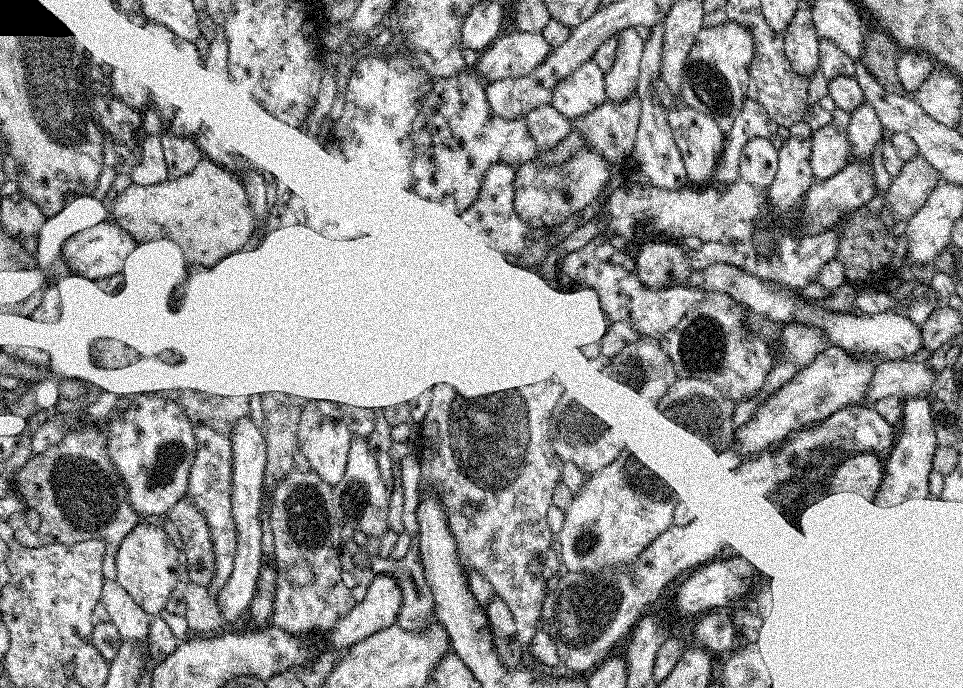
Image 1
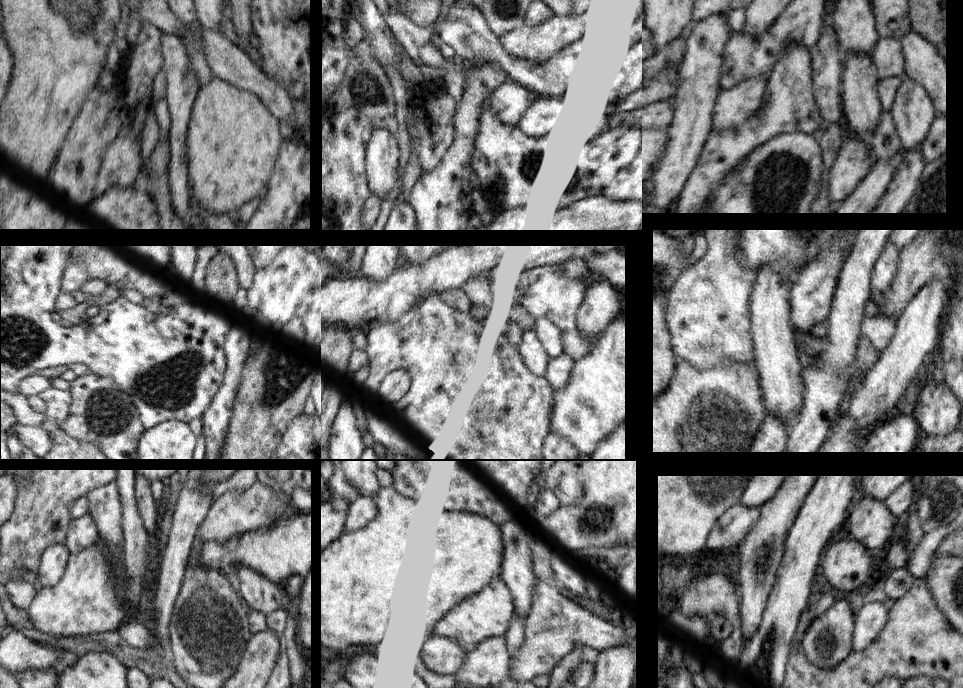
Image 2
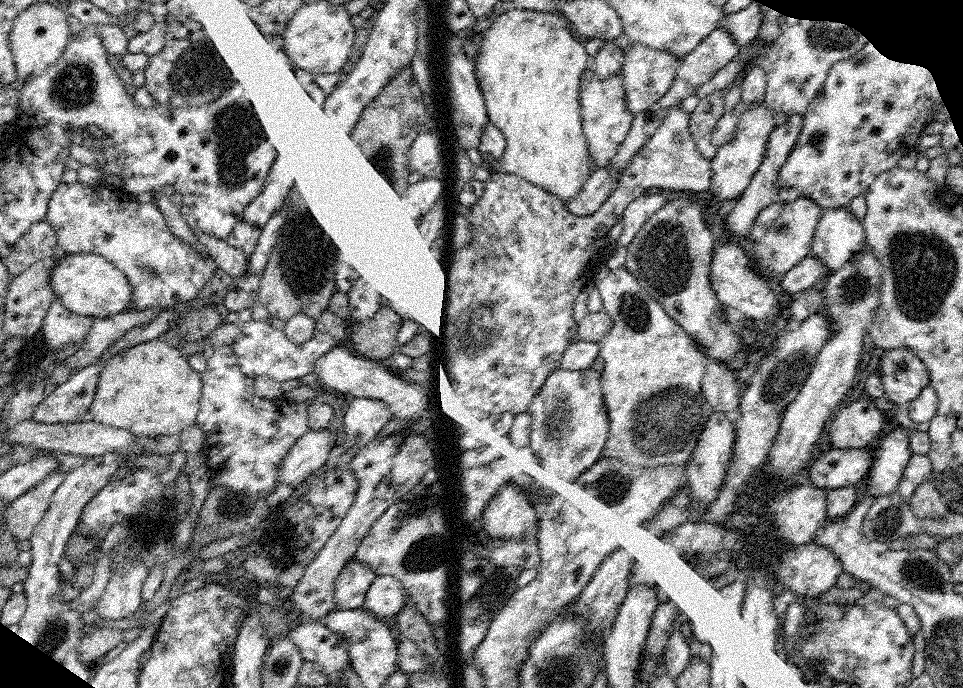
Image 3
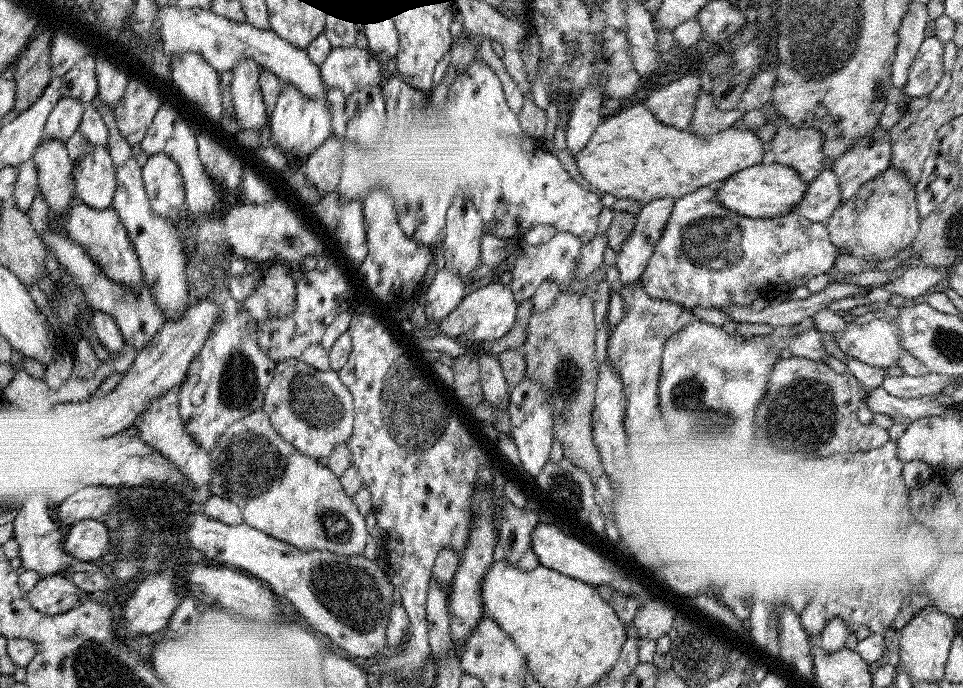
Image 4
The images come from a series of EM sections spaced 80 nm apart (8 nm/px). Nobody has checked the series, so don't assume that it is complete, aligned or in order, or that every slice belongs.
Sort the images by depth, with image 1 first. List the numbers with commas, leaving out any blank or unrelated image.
1, 4, 3, 2

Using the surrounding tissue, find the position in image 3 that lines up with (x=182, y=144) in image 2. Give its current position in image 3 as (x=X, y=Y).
(x=104, y=366)

